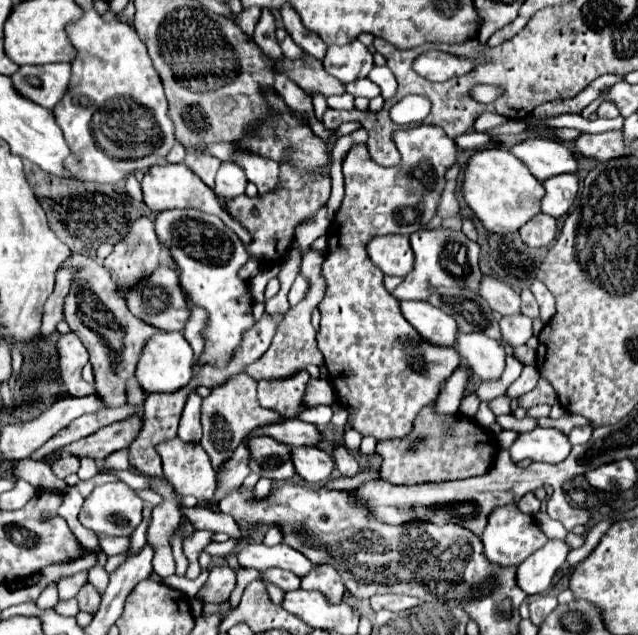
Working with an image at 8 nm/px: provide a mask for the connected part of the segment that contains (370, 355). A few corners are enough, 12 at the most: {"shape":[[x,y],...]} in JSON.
{"shape":[[441,128],[343,158],[317,344],[347,424],[409,436],[453,346],[423,340],[365,254],[435,214]]}

